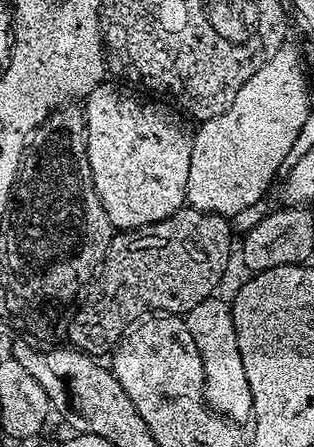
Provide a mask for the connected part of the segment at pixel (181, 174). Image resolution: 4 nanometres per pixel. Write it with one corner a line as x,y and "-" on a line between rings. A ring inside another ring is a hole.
102,82
86,94
87,104
82,105
83,120
87,124
89,170
93,170
93,182
101,198
101,206
105,206
105,214
109,214
109,222
115,230
161,222
161,218
169,218
169,214
184,207
187,198
192,137
189,132
187,136
182,122
171,116
170,107
164,106
158,99
147,99
151,100
122,96
113,85

